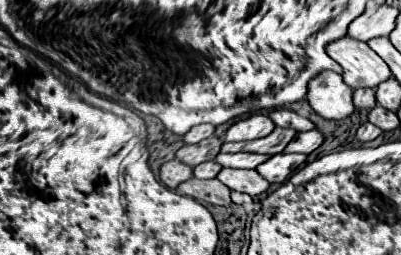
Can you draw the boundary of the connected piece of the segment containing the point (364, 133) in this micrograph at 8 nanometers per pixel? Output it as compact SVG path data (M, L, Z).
M365 122L365 124L361 124L361 126L359 126L359 130L357 130L357 138L359 138L361 142L375 140L379 134L381 134L381 130L379 130L375 124L371 124L371 122Z

